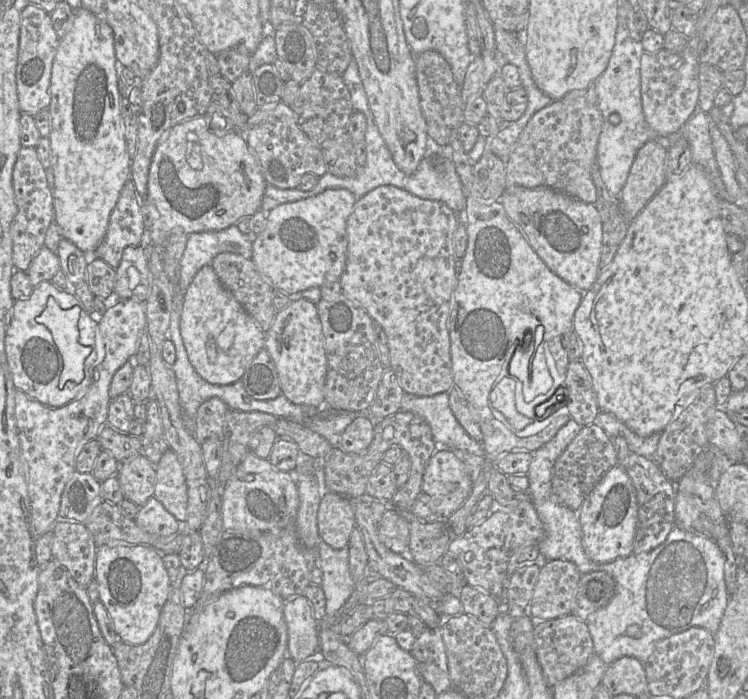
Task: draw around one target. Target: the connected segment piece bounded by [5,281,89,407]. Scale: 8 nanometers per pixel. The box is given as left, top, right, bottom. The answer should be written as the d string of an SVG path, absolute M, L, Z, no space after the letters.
M43 281L34 287L26 299L15 300L12 316L6 330L5 352L13 383L29 397L48 407L61 407L82 398L89 388L67 380L63 388L59 380L64 365L62 354L54 342L50 330L36 321L46 307L48 297L53 297L62 309L79 305L80 301L64 289L56 287L52 281Z

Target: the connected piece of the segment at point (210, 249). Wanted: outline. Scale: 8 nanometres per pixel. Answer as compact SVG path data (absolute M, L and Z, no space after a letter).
M236 225L221 231L206 231L188 235L180 260L179 287L186 291L199 270L211 265L213 258L223 252L252 258L253 241L259 234L243 234Z

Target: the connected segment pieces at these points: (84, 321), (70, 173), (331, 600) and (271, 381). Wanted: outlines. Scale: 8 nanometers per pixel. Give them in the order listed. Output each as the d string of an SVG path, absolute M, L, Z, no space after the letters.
M82 306L81 310L82 311L78 322L79 343L83 346L91 347L91 353L84 361L84 377L91 377L92 382L94 368L96 368L96 366L99 365L105 357L105 346L101 331L98 328L97 318L95 316L91 316Z
M83 7L75 10L72 28L63 38L60 39L52 65L49 87L51 102L48 108L51 117L51 132L49 140L51 148L51 166L54 175L54 221L59 226L62 237L72 242L88 256L94 255L95 250L104 239L108 228L110 214L120 197L125 183L131 179L132 159L127 152L124 125L121 117L121 98L118 90L116 63L117 59L114 47L114 34L111 26L105 20L104 15L95 15Z
M320 540L316 553L316 566L319 566L323 573L321 587L326 598L326 618L334 618L356 586L349 569L349 549L335 549Z
M265 349L249 363L241 381L247 393L256 400L271 400L282 394L274 362Z

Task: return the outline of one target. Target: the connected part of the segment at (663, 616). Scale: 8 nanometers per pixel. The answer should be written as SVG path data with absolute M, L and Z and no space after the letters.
M541 499L541 502L533 502L533 505L537 511L538 517L540 521L543 524L544 528L544 536L542 539L538 542L538 548L539 548L539 554L540 558L543 561L549 561L549 560L565 560L572 562L573 564L576 565L578 570L580 571L581 574L589 573L592 571L597 571L597 570L602 570L608 572L616 581L616 593L613 596L613 598L609 601L608 604L605 606L599 608L595 612L589 614L589 616L586 618L585 622L587 624L588 630L590 632L590 635L592 637L593 641L593 652L598 655L607 665L611 664L613 661L616 659L622 657L622 656L632 656L641 661L642 663L645 663L648 659L648 657L651 655L653 650L655 649L655 645L657 642L660 640L669 637L673 634L677 634L680 632L683 632L691 627L700 627L704 628L707 631L709 631L711 634L715 635L717 632L723 614L725 612L725 609L728 604L728 600L730 598L730 594L726 588L725 580L724 580L724 560L721 554L721 551L717 544L715 543L714 540L711 540L709 538L703 537L693 531L685 531L677 526L674 526L670 533L668 534L667 538L665 541L654 548L653 550L646 552L646 553L640 553L640 554L634 554L632 553L629 556L623 557L623 558L618 558L615 559L611 562L607 563L598 563L592 561L585 553L583 546L582 546L582 531L581 531L581 525L580 522L576 523L576 528L565 528L565 529L560 529L561 525L560 524L565 524L564 522L560 522L557 520L554 520L554 517L551 517L549 515L549 509L548 506L553 506L549 502L547 502L544 499Z

